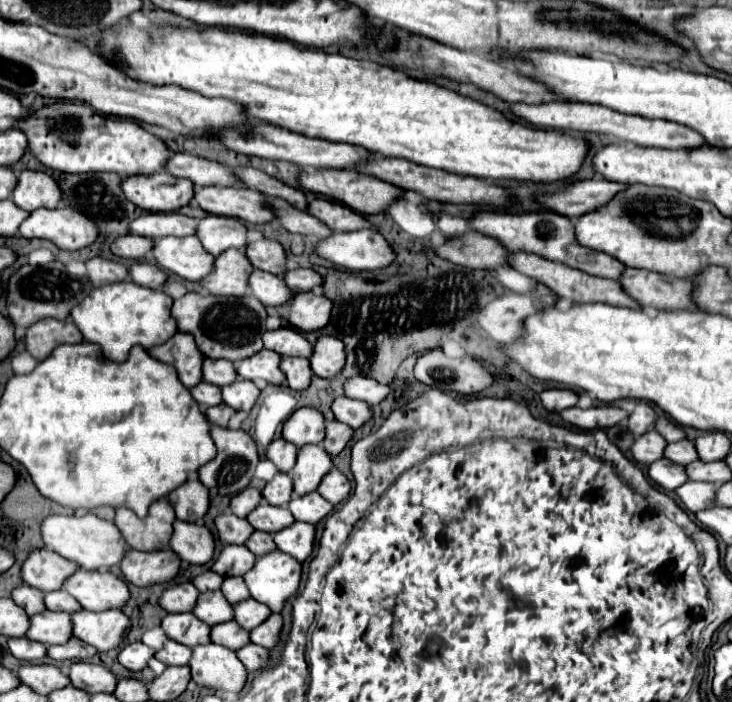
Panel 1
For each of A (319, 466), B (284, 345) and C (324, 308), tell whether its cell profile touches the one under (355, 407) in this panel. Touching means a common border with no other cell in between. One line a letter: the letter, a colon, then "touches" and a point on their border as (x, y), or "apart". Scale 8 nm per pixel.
A: apart
B: apart
C: apart

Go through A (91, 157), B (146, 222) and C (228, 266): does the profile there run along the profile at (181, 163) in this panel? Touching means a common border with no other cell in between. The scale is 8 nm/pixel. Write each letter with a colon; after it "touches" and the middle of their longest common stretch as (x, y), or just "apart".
A: touches (167, 161)
B: apart
C: apart

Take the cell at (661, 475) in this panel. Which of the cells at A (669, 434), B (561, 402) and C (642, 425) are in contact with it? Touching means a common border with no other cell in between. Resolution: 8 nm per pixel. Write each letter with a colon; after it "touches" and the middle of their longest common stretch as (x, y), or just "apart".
A: apart
B: apart
C: apart

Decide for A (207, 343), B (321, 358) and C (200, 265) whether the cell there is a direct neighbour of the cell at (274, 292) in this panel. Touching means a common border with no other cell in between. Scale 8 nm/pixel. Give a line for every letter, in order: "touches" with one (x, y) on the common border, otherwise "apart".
A: touches (260, 301)
B: apart
C: apart

